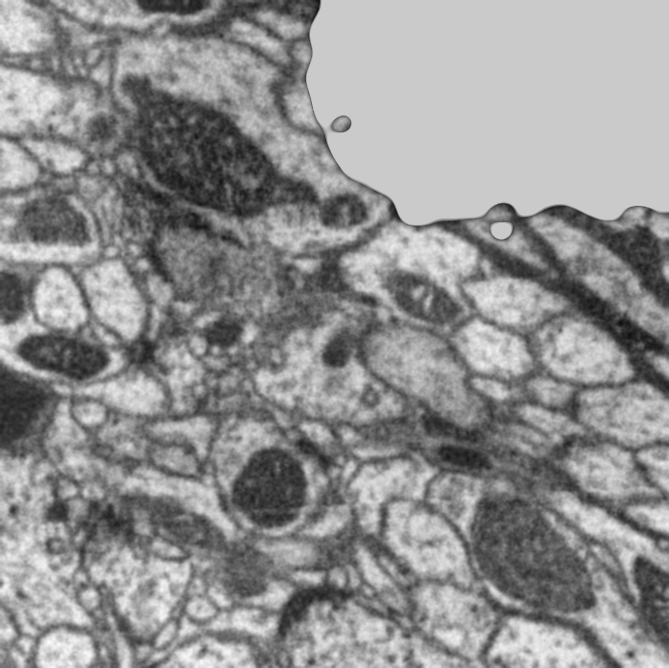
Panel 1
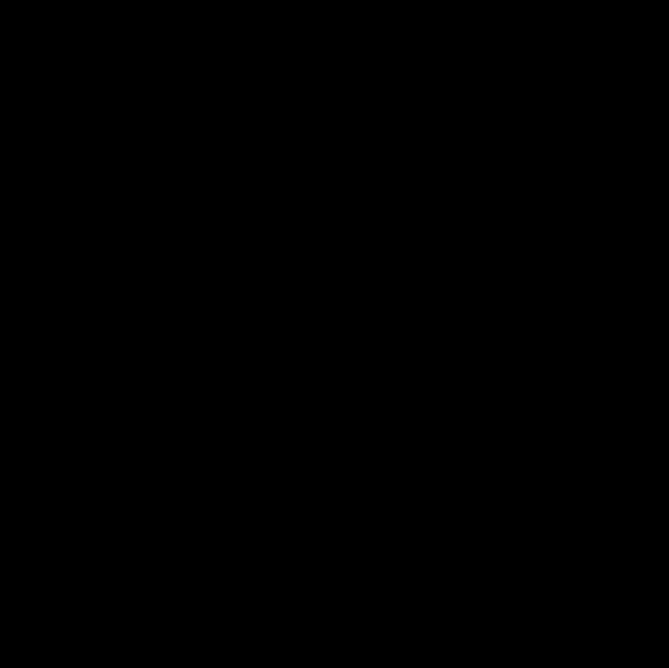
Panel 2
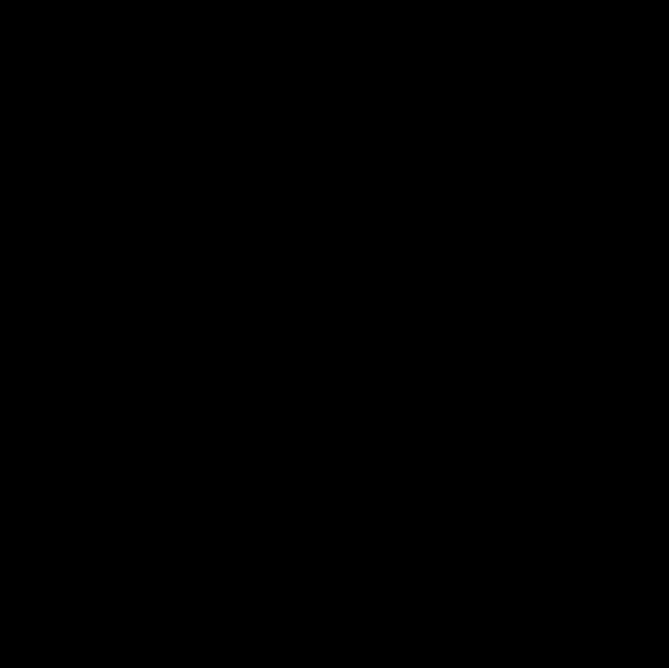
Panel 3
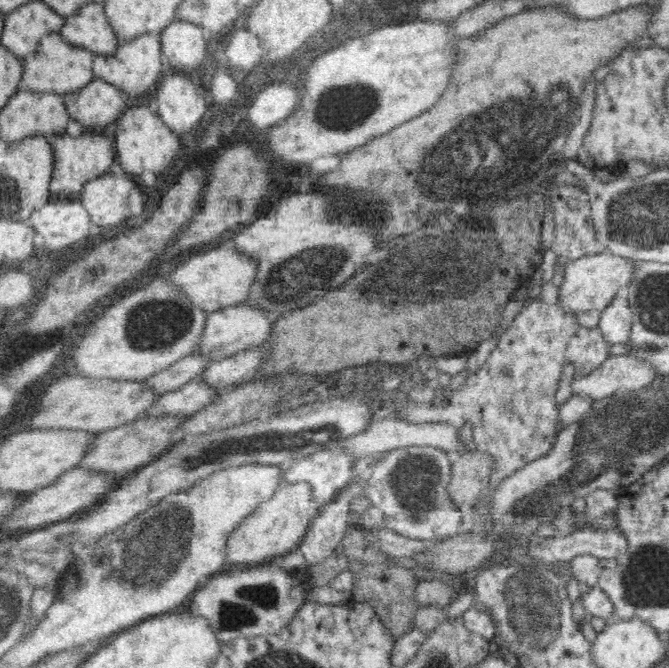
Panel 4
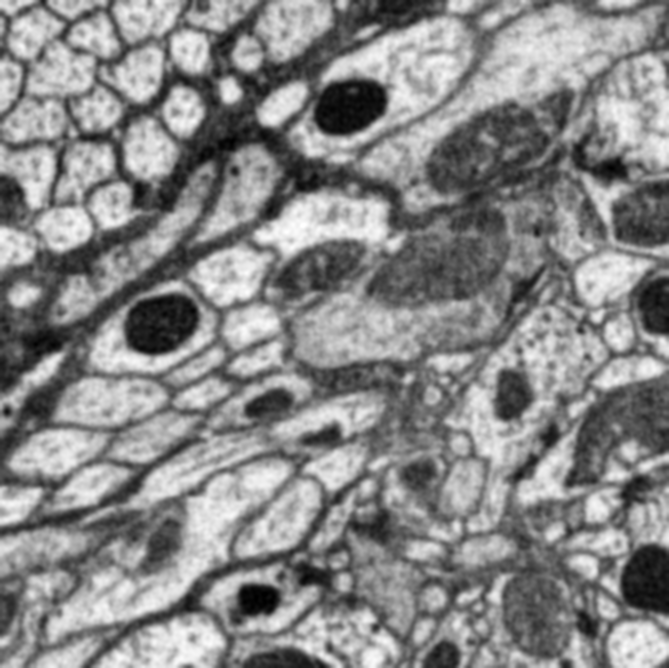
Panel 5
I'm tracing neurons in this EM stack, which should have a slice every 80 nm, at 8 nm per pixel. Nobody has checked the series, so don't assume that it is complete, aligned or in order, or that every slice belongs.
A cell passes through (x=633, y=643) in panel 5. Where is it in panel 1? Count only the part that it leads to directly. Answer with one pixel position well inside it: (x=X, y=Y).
(x=63, y=655)

